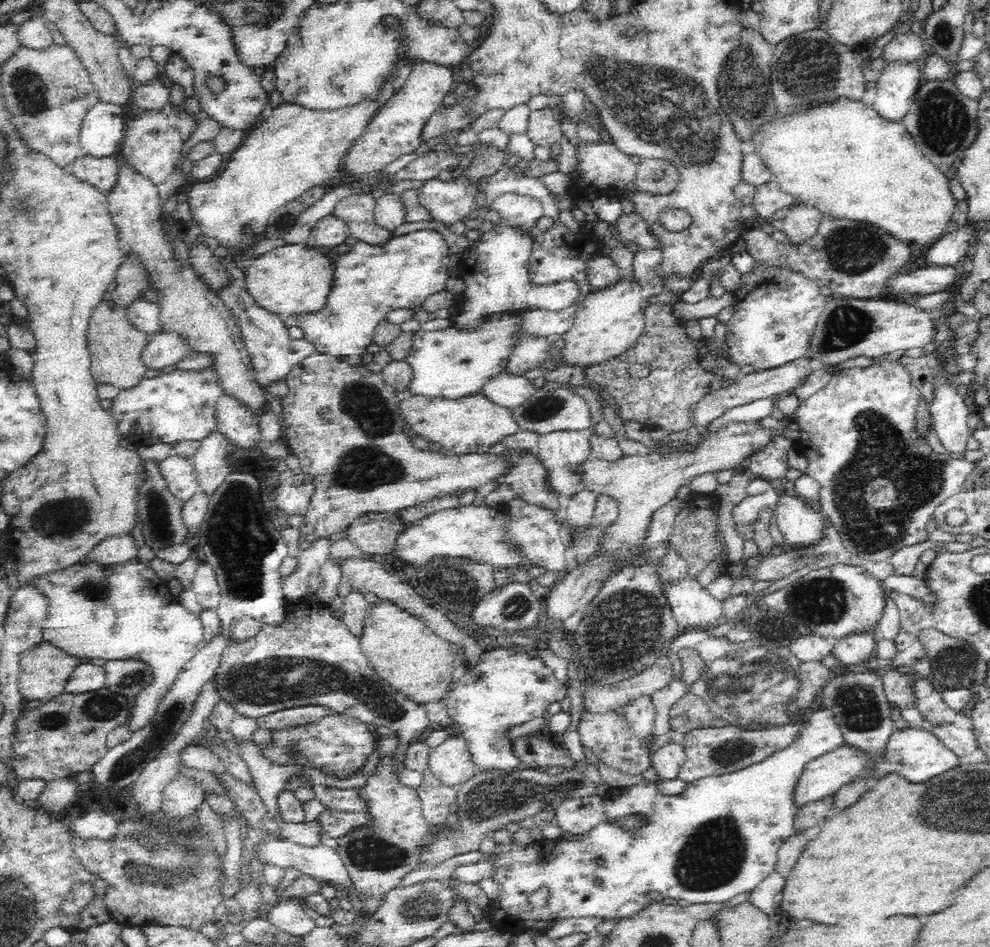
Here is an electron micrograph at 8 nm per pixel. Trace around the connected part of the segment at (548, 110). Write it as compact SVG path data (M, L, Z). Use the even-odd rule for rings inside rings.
M584 104L582 108L573 115L566 114L564 107L546 105L544 108L530 112L528 118L527 136L534 141L536 146L546 146L551 148L558 145L564 138L562 124L570 122L572 126L580 126L582 122L590 122L592 116L588 112L588 106Z

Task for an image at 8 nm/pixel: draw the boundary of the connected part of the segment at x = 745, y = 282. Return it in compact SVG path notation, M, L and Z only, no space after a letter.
M756 261L755 267L748 273L741 274L740 286L735 290L733 305L736 307L730 321L727 322L726 344L733 362L740 366L750 365L755 371L779 368L788 362L807 356L810 338L819 314L828 297L820 295L819 286L814 280L808 280L803 274L794 274L787 270L774 270L762 266Z

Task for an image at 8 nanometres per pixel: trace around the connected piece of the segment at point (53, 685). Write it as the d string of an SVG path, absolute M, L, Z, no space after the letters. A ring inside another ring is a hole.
M43 640L32 650L21 654L19 693L26 701L46 701L64 693L64 685L78 663L78 657Z

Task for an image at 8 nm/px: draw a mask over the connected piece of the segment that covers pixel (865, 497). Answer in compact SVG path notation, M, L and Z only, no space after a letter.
M894 356L891 360L886 360L882 364L836 372L825 388L810 396L810 398L802 400L796 411L788 416L789 421L796 422L801 428L799 430L800 438L795 443L795 448L808 459L808 468L806 468L805 474L820 483L820 507L818 511L824 516L827 523L832 524L839 532L846 552L850 552L854 556L874 560L874 562L889 561L890 556L896 554L901 548L914 546L914 544L928 540L929 533L926 526L932 520L937 506L942 504L942 501L946 498L958 494L963 482L968 478L968 474L974 470L974 464L966 459L954 460L950 456L943 456L938 452L934 452L926 437L920 435L920 431L916 426L916 413L922 398L924 397L920 393L920 388L916 388L912 384L912 374Z

